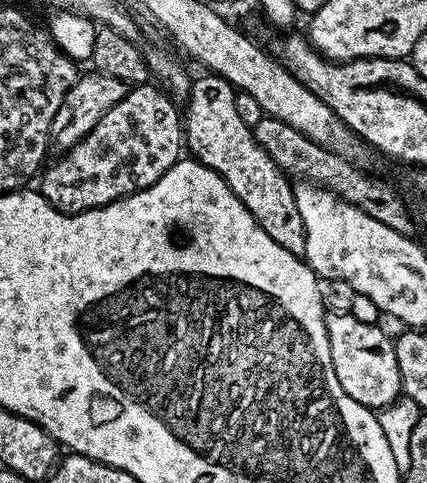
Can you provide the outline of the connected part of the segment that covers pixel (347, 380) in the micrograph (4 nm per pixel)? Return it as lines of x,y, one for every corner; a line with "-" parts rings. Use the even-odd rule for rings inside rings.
351,312
329,313
326,318
326,332
330,340
330,360
334,364
334,376
338,376
338,384
342,384
346,396
358,400
358,404
367,406
373,412
379,412
384,407
388,407
402,394
395,341
391,337
387,338
380,329
379,325
362,324
362,320
358,320

